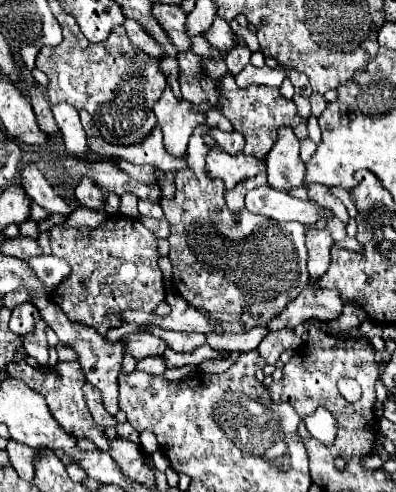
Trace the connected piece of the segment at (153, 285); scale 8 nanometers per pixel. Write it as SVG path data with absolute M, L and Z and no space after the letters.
M112 215L88 237L82 237L76 229L50 229L52 253L66 259L72 267L72 273L50 297L74 323L90 325L102 335L108 329L122 327L118 325L118 313L122 313L122 309L154 311L164 303L164 281L158 267L156 237L138 219L118 217L124 215Z

